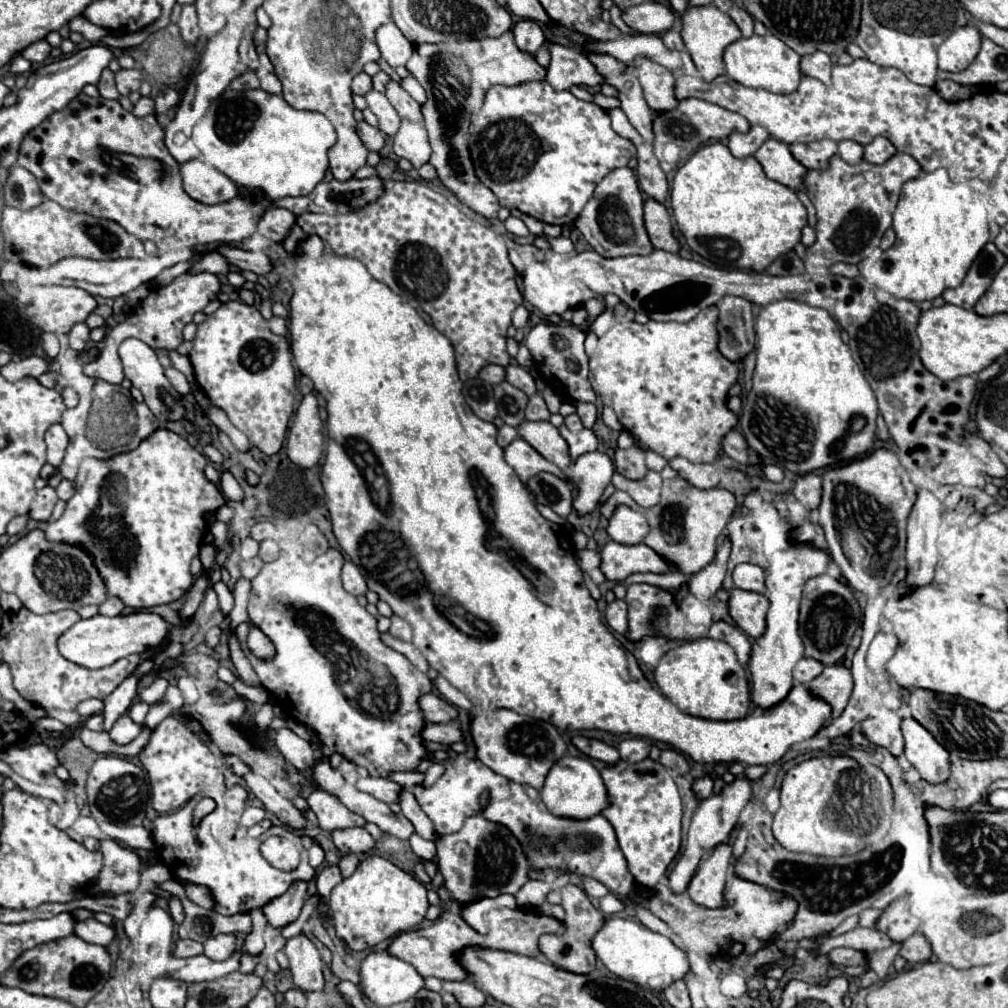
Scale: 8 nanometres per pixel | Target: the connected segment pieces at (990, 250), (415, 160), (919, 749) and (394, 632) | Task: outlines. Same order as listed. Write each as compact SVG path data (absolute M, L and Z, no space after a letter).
M989 242L981 252L979 258L971 264L965 280L957 288L947 288L943 292L943 300L955 306L961 306L965 310L973 310L975 302L981 298L981 294L989 288L989 282L993 280L993 274L1007 262L1007 258Z
M403 120L399 132L393 136L393 152L399 158L407 158L415 168L423 166L431 156L425 126L419 122Z
M903 718L901 732L905 738L903 756L919 770L921 778L937 784L949 776L949 752L915 720Z
M393 616L393 618L391 618L391 628L389 628L389 634L391 634L393 638L403 640L403 642L411 642L411 638L413 638L413 628L411 628L411 626L409 626L403 618Z

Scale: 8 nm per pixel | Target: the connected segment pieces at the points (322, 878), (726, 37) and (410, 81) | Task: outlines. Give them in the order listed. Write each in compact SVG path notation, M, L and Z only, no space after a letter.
M327 866L323 868L323 872L317 876L317 892L327 898L331 894L331 890L343 880L341 872L339 872L339 866Z
M707 4L707 6L689 6L681 14L681 38L683 38L685 48L689 50L689 54L693 58L699 74L701 74L701 78L705 82L711 82L713 78L723 74L723 50L725 50L725 46L739 40L741 32L739 32L737 24L725 12L721 12L713 4Z
M407 76L401 80L401 86L419 102L419 100L425 100L425 90L421 88L421 84L413 78L413 76Z

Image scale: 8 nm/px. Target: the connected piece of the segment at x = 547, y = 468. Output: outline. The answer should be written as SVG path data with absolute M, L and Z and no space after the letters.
M523 438L513 440L507 448L505 448L505 462L517 472L517 476L527 482L531 476L539 474L539 472L549 472L555 474L559 478L563 478L563 472L553 466L549 460L545 460L531 444L527 444Z

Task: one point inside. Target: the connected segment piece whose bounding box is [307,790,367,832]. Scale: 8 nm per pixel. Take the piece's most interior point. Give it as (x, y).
(331, 814)

